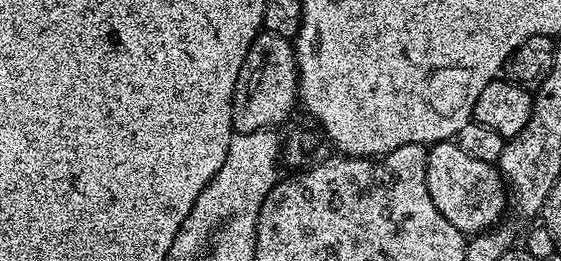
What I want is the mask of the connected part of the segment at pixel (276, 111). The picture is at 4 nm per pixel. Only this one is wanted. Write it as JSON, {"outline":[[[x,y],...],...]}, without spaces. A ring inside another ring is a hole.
{"outline":[[[264,31],[256,36],[250,45],[246,57],[242,61],[242,69],[238,69],[238,81],[232,94],[232,129],[236,133],[254,133],[279,128],[279,123],[288,119],[288,114],[298,103],[300,90],[300,74],[296,68],[296,48],[289,40],[272,31]]]}

